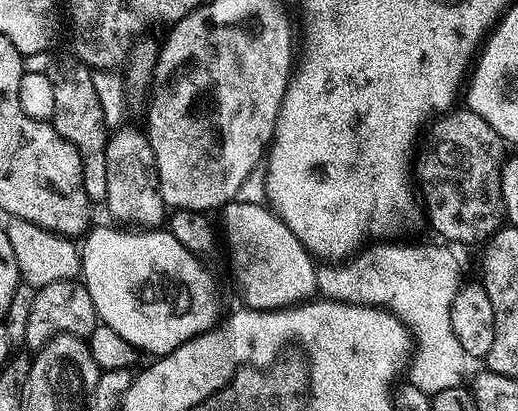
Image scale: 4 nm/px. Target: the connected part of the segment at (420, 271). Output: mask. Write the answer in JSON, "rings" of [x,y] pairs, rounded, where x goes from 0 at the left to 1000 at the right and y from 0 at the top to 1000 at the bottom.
{"rings":[[[716,591],[683,625],[660,640],[618,642],[610,659],[614,720],[633,732],[656,732],[668,742],[716,742],[722,752],[739,752],[755,762],[790,813],[797,832],[797,854],[801,844],[801,861],[793,869],[793,891],[786,898],[784,925],[797,942],[805,942],[805,951],[834,961],[867,944],[888,944],[903,925],[905,871],[898,854],[890,854],[890,835],[882,827],[882,815],[875,815],[871,740],[890,691],[886,635],[876,616],[880,608],[863,591],[770,594],[778,591]]]}

